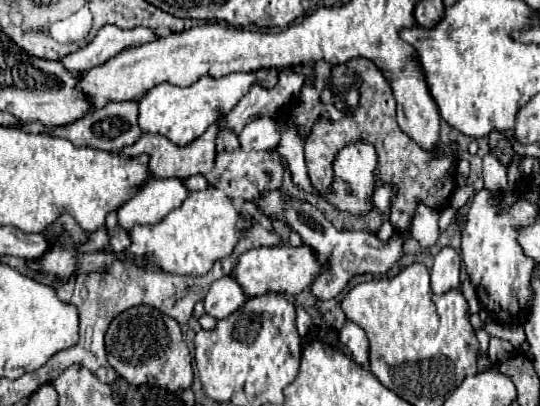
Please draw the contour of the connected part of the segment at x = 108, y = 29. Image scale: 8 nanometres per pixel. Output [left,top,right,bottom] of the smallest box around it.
[65,26,157,72]

